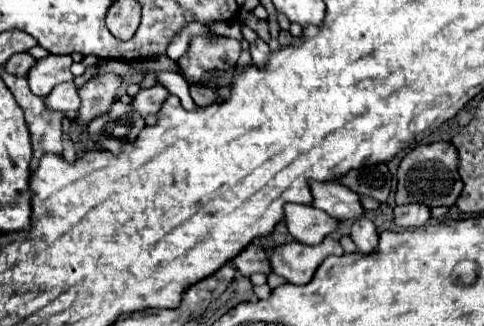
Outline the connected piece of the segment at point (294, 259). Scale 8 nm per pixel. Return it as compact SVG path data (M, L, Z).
M326 237L318 245L304 245L294 241L276 247L270 253L270 263L276 275L282 275L294 285L306 285L314 277L318 265L330 255L344 255L338 239Z

